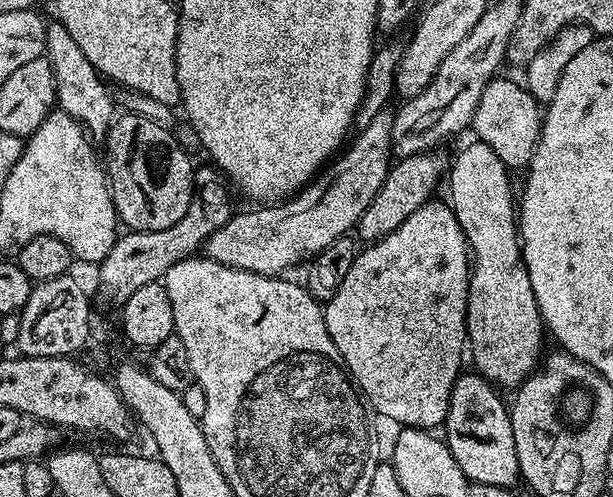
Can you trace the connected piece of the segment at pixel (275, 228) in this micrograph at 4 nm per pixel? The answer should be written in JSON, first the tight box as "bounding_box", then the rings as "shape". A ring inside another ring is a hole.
{"bounding_box":[205,109,394,276],"shape":[[[389,109],[382,110],[380,116],[376,116],[372,119],[372,124],[368,124],[368,128],[357,131],[354,143],[352,140],[313,181],[303,186],[289,200],[282,200],[277,204],[262,204],[254,208],[258,210],[246,210],[243,214],[231,213],[227,222],[206,238],[205,257],[231,266],[234,270],[282,276],[287,273],[289,266],[315,258],[320,251],[328,248],[328,244],[332,244],[332,240],[347,237],[357,227],[389,174],[394,154],[393,127],[394,114]]]}

